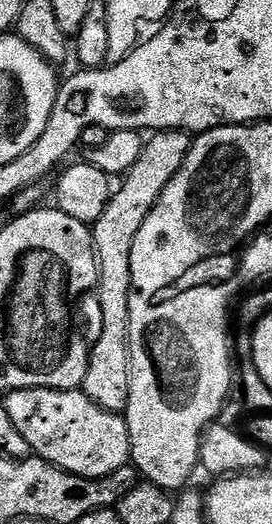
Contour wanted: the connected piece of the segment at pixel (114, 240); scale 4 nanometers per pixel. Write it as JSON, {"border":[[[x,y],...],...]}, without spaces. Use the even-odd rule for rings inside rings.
{"border":[[[157,131],[143,144],[141,156],[134,162],[128,174],[119,180],[108,200],[102,217],[91,224],[92,244],[96,250],[96,264],[100,266],[100,276],[94,294],[101,301],[102,335],[94,340],[88,352],[88,368],[84,378],[83,392],[90,401],[102,409],[124,413],[128,410],[130,393],[130,373],[128,372],[128,330],[130,329],[130,249],[138,229],[154,209],[162,189],[182,169],[188,151],[192,147],[193,136],[187,131]]]}

